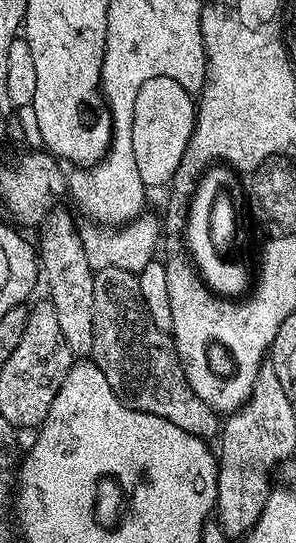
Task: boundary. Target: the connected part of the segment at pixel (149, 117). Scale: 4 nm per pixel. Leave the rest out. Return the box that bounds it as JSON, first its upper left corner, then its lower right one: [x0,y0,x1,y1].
[133,79,196,189]

